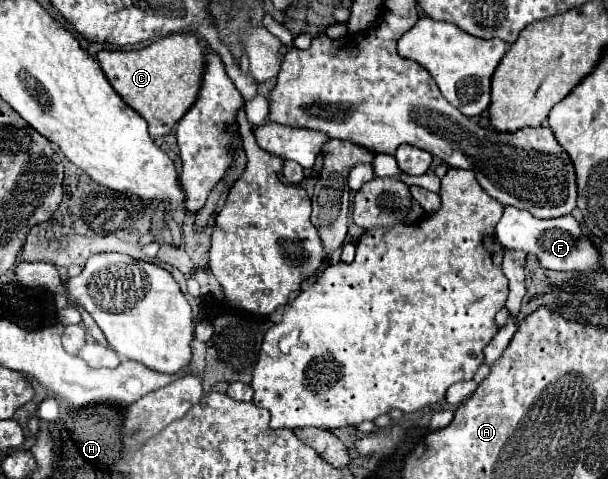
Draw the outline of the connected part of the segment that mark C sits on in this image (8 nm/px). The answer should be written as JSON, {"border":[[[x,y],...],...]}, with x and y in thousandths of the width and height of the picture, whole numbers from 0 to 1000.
{"border":[[[314,67],[275,75],[235,104],[169,104],[160,113],[160,125],[176,167],[189,180],[189,192],[242,251],[252,288],[271,284],[324,205],[334,146],[334,96]]]}

